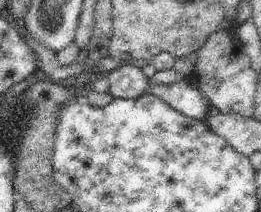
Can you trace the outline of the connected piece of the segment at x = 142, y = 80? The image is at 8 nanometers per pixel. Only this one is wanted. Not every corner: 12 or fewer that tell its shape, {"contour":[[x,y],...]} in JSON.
{"contour":[[135,63],[109,72],[114,98],[138,100],[148,78]]}

